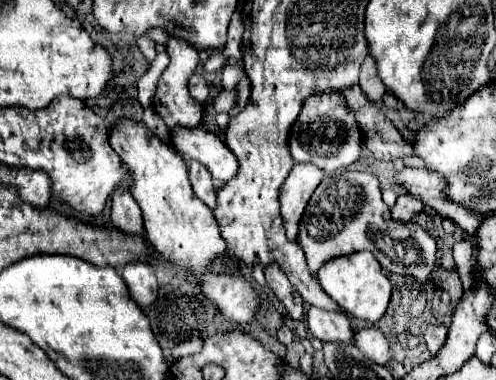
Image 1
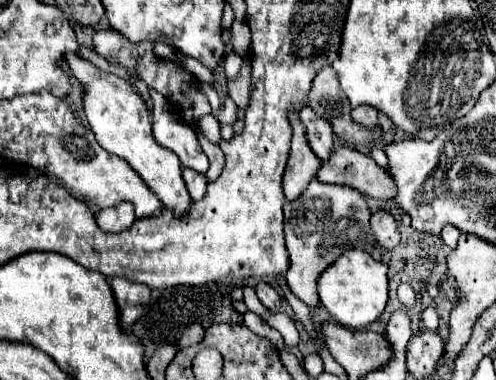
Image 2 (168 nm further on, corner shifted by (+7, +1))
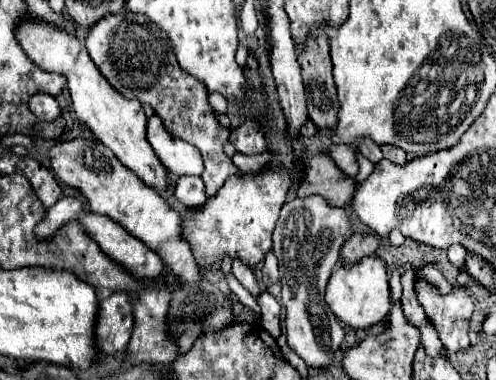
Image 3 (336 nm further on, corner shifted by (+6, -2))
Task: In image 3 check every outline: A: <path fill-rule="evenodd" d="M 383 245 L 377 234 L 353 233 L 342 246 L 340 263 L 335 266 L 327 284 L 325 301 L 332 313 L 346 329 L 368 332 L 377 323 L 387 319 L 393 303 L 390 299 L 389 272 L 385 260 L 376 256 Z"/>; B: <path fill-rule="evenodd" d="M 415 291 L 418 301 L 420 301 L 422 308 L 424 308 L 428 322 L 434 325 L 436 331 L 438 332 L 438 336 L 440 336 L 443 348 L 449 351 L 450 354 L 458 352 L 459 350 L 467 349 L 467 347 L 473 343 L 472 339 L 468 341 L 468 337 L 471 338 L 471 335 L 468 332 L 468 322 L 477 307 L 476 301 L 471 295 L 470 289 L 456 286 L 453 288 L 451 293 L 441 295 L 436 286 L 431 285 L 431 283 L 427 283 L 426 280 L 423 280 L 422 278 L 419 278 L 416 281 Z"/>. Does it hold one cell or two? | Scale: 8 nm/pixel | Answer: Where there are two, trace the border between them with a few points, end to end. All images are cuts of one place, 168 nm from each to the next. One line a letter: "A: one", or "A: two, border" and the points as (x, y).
A: two, border (374, 255), (362, 256), (348, 266), (340, 263)
B: one

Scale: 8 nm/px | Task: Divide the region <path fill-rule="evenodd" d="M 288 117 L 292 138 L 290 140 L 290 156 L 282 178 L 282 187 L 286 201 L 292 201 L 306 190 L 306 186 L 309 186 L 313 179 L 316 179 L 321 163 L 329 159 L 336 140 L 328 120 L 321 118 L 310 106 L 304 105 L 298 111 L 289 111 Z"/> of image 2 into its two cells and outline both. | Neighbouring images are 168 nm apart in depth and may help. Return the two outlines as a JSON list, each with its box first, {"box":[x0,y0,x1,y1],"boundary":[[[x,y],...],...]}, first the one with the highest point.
[{"box":[299,105,336,162],"boundary":[[[304,105],[299,111],[302,126],[306,130],[306,138],[313,153],[322,162],[327,161],[336,143],[332,126],[329,125],[328,120],[316,114],[310,106]]]},{"box":[282,111,322,201],"boundary":[[[289,111],[292,138],[290,140],[290,156],[282,178],[282,187],[286,201],[296,199],[321,168],[322,161],[313,153],[306,138],[306,130],[302,126],[300,111]]]}]

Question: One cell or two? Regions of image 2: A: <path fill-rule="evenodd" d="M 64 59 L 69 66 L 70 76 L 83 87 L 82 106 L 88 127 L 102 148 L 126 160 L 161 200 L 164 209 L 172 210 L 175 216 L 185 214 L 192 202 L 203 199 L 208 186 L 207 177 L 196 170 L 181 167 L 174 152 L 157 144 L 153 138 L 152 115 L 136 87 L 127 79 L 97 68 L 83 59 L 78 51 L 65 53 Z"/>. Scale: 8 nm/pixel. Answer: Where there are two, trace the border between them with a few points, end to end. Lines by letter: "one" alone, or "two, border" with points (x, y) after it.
A: two, border (182, 167), (182, 180), (193, 201)

